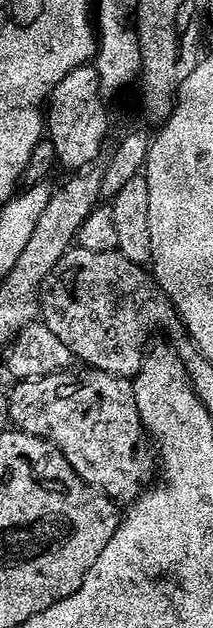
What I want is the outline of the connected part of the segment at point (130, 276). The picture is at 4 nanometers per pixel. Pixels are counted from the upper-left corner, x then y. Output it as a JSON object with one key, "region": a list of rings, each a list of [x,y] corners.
{"region":[[[80,246],[70,247],[59,262],[45,276],[41,285],[40,319],[73,352],[82,365],[110,372],[116,376],[132,378],[141,369],[145,358],[149,335],[156,328],[169,328],[175,324],[175,309],[168,294],[142,265],[129,260],[120,252],[96,252]]]}

